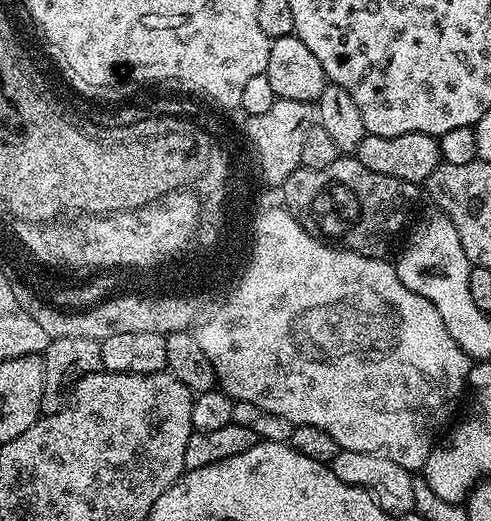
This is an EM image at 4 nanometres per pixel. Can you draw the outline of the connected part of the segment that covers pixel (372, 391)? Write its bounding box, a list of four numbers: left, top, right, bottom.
[194,206,474,473]

